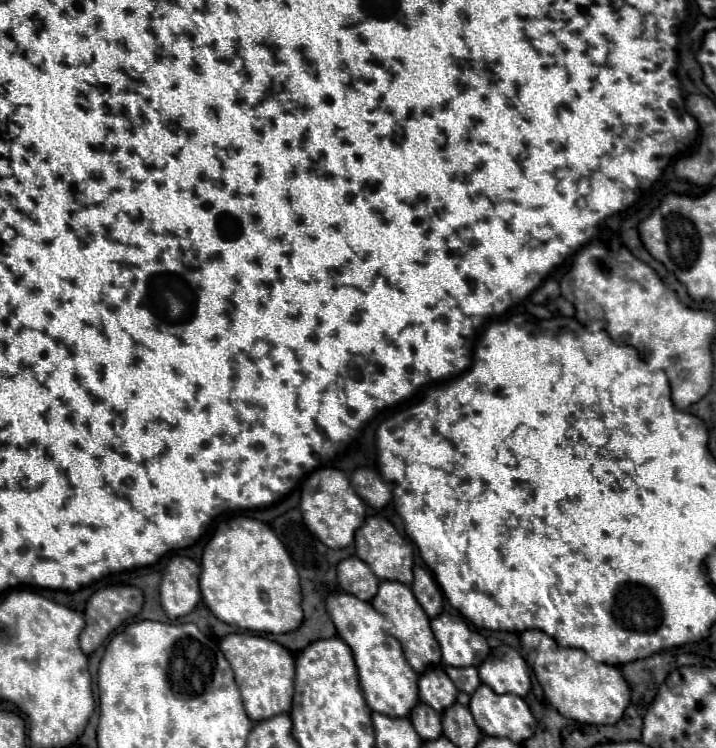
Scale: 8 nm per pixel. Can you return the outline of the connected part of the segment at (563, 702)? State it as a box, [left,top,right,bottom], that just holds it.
[521,630,631,724]

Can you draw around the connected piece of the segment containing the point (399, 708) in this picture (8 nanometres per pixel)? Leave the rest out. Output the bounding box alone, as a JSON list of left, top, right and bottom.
[325,592,419,718]

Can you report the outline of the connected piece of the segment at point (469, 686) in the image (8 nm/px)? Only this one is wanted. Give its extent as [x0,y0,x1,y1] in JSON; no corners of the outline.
[445,668,481,694]

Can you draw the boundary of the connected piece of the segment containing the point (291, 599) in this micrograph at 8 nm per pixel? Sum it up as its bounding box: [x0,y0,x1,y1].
[199,516,303,634]

